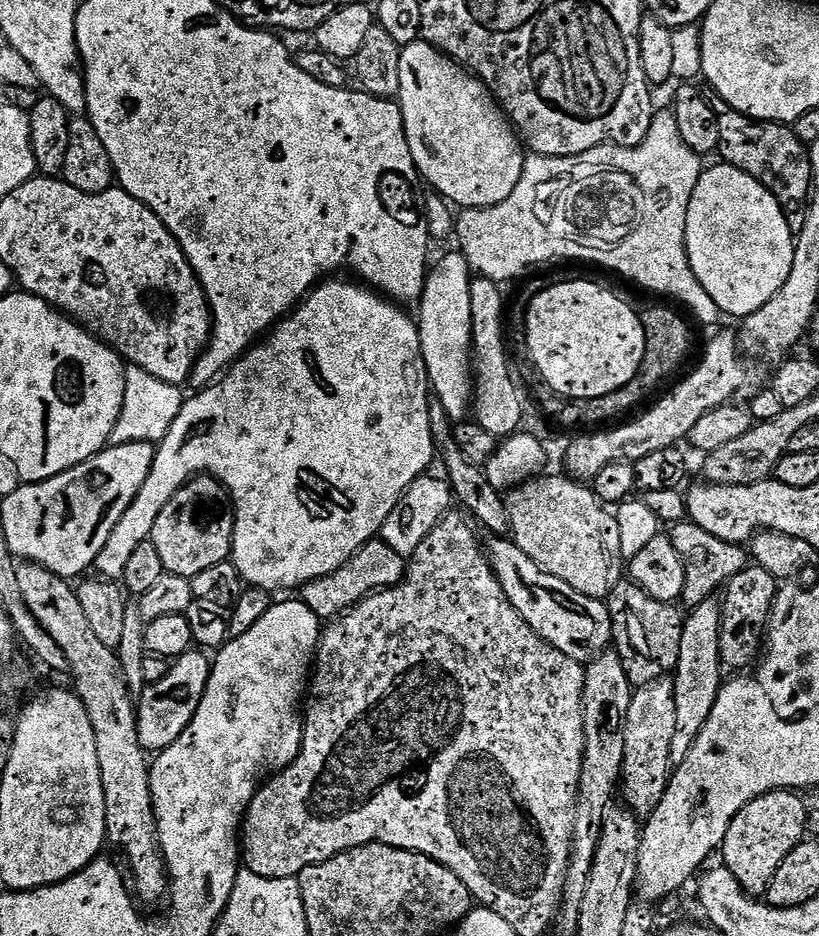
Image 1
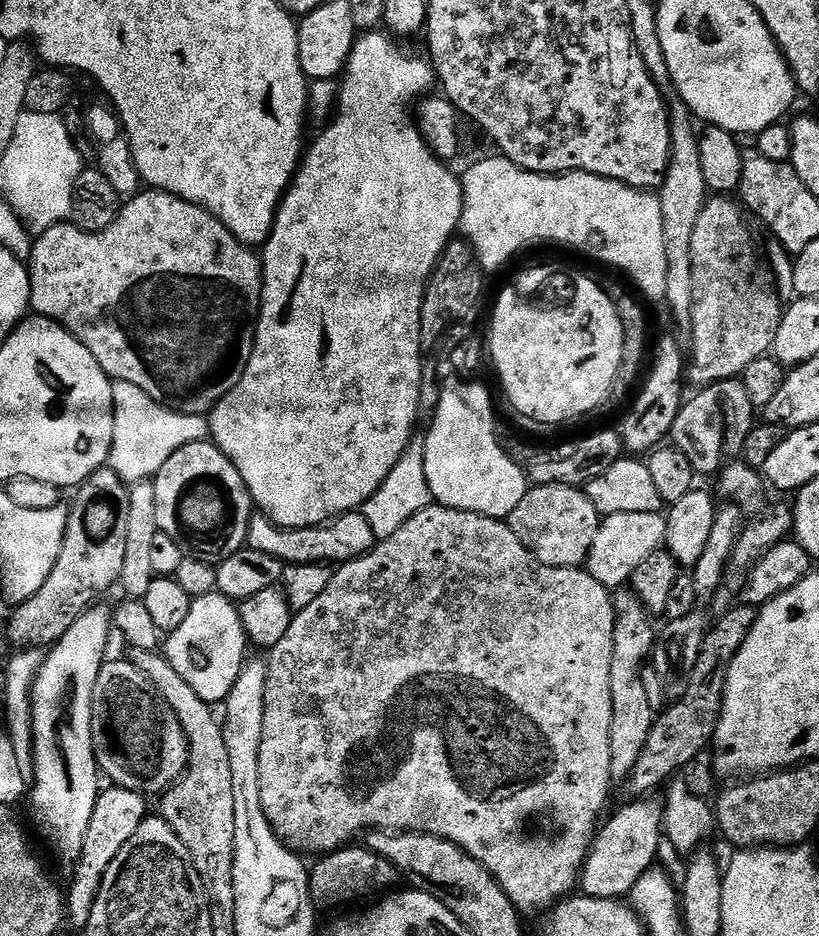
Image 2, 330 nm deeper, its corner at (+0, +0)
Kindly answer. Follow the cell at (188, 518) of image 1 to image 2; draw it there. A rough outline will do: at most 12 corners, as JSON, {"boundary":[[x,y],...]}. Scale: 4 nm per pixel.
{"boundary":[[195,440],[154,477],[161,532],[196,558],[248,543],[242,474]]}

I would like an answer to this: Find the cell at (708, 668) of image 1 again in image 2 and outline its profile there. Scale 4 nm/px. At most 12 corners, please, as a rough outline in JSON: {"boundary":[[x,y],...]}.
{"boundary":[[663,801],[609,815],[578,881],[585,896],[627,897],[657,863]]}

